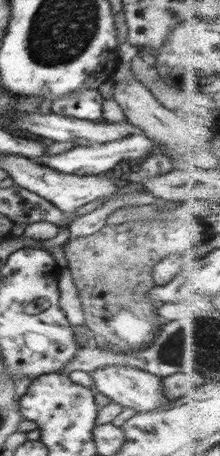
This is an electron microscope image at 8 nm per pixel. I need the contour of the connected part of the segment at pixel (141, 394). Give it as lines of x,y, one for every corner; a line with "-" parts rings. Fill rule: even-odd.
106,366
89,373
99,393
137,413
160,410
171,401
164,395
162,378
126,366

